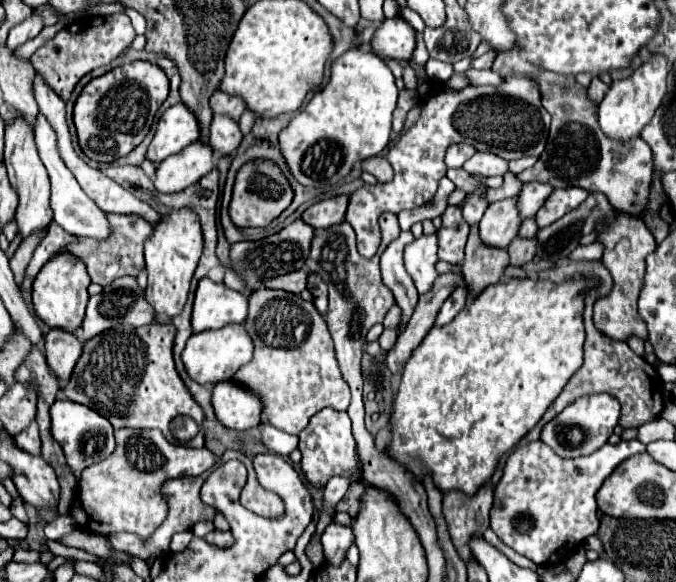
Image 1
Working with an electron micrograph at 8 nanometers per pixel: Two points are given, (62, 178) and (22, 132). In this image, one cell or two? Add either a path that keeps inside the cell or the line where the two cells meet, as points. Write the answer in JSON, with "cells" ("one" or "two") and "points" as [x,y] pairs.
{"cells":"two","points":[[33,125],[36,147],[50,178],[50,207],[52,208],[53,221]]}

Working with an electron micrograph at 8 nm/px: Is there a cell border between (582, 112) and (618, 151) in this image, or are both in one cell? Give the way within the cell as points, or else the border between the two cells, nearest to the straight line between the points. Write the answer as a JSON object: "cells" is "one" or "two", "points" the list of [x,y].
{"cells":"one","points":[[609,144]]}

